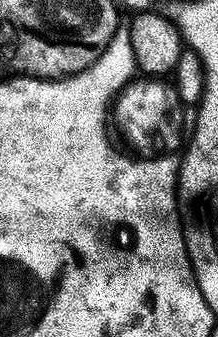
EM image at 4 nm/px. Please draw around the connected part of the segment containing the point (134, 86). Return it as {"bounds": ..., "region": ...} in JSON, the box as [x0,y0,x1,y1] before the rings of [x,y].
{"bounds":[114,78,186,158],"region":[[[160,78],[133,79],[114,100],[114,120],[116,116],[116,124],[120,127],[121,134],[140,151],[137,153],[144,158],[175,153],[186,136],[185,105],[181,103],[175,87],[171,83],[164,83],[168,82]]]}

